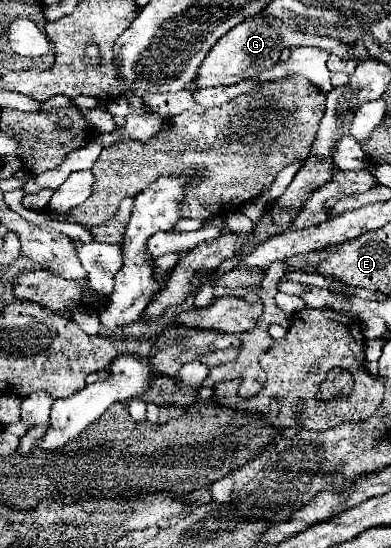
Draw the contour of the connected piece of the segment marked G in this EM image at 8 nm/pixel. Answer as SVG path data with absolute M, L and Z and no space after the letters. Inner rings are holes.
M255 16L245 20L245 24L235 26L227 36L219 38L219 42L211 48L203 64L199 66L199 74L195 80L195 90L203 90L209 86L233 86L241 80L255 78L259 72L269 70L277 64L283 48L289 46L309 46L307 34L291 32L283 28L283 24L275 24L275 20L267 20L263 16Z

